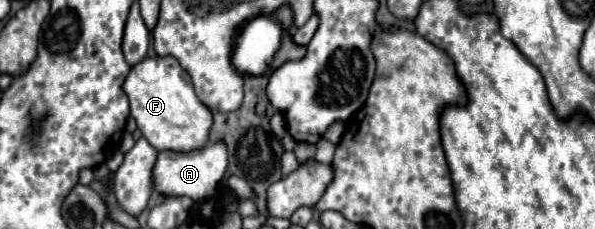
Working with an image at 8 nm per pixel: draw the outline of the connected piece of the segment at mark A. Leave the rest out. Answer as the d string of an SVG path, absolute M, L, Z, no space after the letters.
M208 143L202 149L194 149L188 153L178 151L162 151L158 155L158 161L154 165L154 185L162 195L186 195L194 203L212 199L218 191L218 185L226 173L228 167L228 151L224 149L224 143Z

